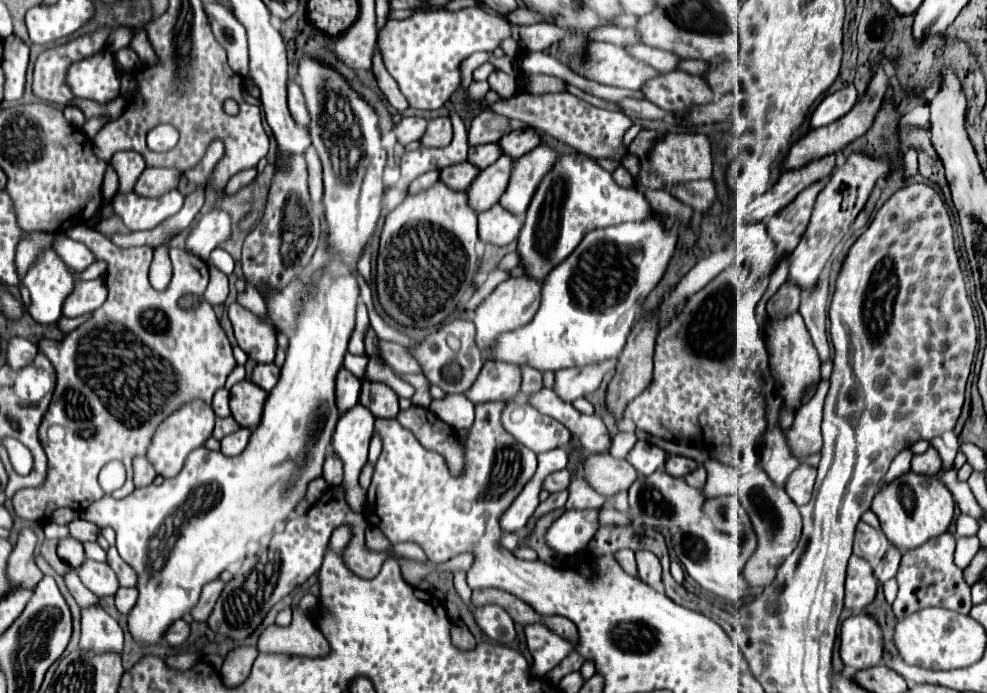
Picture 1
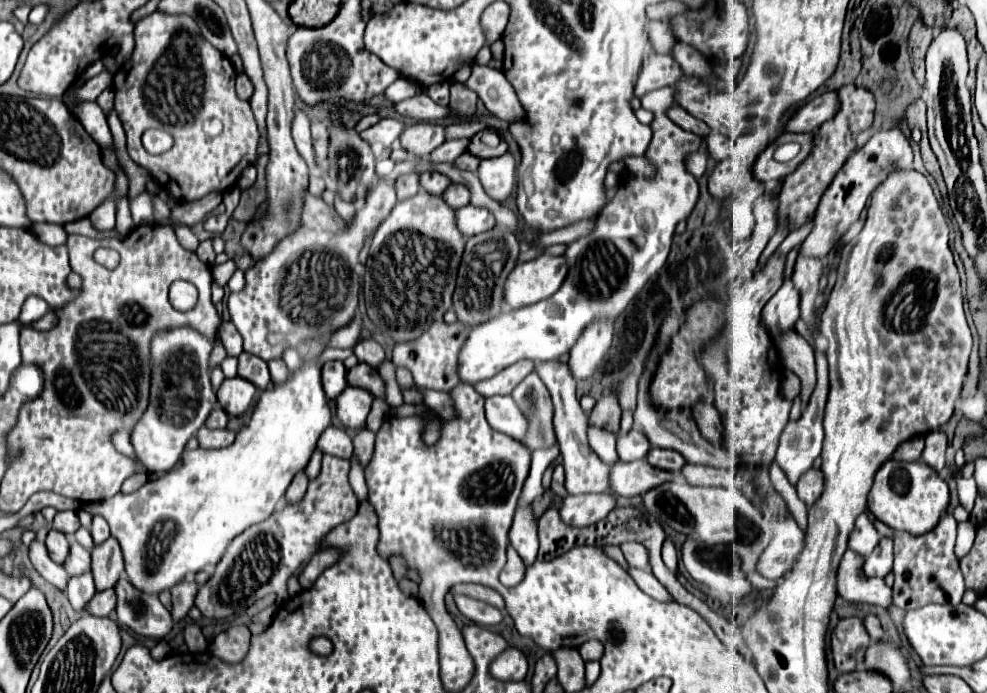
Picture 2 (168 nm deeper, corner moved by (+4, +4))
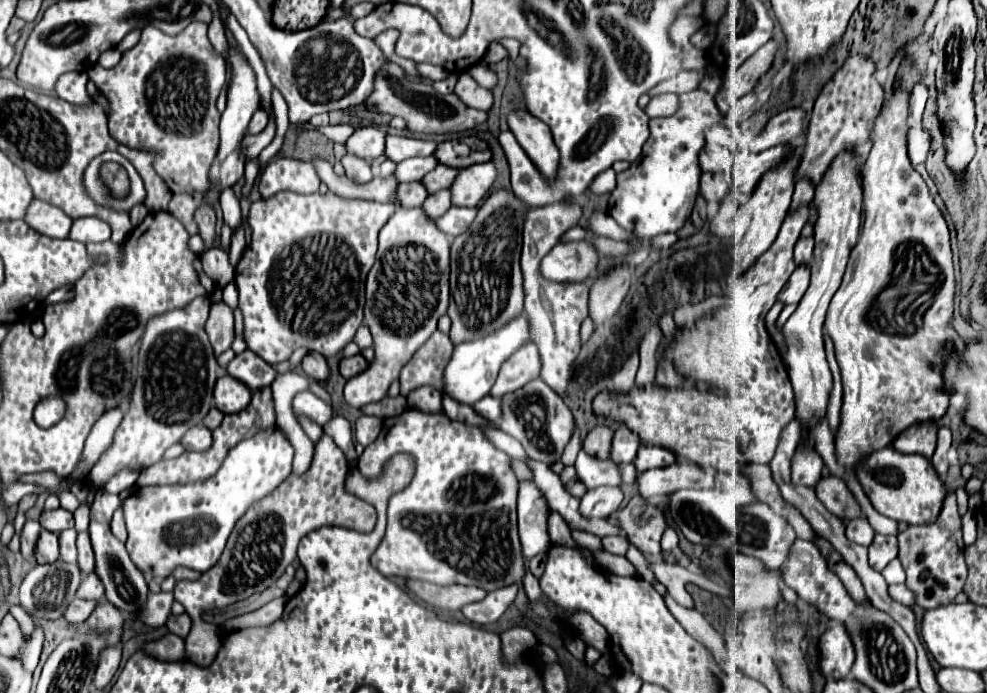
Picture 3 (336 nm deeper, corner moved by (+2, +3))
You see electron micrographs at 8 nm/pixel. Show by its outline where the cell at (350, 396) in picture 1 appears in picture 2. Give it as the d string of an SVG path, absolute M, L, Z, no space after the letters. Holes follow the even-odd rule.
M331 360L323 364L323 390L327 398L337 398L347 386L347 368L341 360Z

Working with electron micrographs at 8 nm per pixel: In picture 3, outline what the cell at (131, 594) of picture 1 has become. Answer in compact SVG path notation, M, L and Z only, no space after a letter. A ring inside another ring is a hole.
M75 597L65 611L65 619L71 621L71 623L81 623L93 613L95 607L97 607L97 601L87 601L87 599Z

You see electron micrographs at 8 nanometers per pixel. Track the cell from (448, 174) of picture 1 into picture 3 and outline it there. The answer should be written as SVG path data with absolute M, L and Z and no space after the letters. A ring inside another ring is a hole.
M411 181L411 183L401 183L401 189L397 189L397 201L399 205L405 207L417 207L425 201L429 191L421 181Z

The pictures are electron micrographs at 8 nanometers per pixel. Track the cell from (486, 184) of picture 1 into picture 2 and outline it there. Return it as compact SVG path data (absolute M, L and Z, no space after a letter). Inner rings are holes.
M449 184L447 190L443 192L443 200L447 206L457 210L457 208L469 204L469 190L463 184Z

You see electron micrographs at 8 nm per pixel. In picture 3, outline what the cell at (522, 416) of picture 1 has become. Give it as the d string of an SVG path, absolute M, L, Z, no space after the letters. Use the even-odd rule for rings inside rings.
M487 395L487 397L479 399L479 401L473 405L473 409L475 409L481 417L485 417L485 419L489 419L489 421L493 421L493 423L497 423L497 421L501 419L501 399L499 399L499 397Z

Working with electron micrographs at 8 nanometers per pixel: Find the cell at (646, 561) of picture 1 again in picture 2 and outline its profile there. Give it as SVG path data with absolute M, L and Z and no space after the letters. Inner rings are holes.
M627 542L627 544L621 544L619 548L621 548L625 560L629 562L629 566L633 566L633 568L647 568L649 560L647 560L645 546L641 546L639 542Z

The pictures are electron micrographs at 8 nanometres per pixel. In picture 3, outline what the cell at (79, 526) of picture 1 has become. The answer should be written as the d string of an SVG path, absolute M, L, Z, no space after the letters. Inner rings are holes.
M55 509L55 511L43 511L41 519L39 519L41 527L53 533L61 533L65 529L73 529L75 521L73 521L73 513L65 511L65 509Z

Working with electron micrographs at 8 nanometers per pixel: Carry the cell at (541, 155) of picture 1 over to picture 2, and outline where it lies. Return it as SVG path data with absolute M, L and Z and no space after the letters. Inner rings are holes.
M503 154L499 158L481 160L477 168L477 176L483 184L483 190L497 202L503 202L517 184L515 160L511 154Z

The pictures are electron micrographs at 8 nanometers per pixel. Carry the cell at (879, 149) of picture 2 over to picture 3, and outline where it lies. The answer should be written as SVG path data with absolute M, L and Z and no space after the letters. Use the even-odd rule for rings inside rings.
M913 127L907 133L907 149L909 149L909 159L913 165L919 165L927 159L929 151L929 133L921 127Z

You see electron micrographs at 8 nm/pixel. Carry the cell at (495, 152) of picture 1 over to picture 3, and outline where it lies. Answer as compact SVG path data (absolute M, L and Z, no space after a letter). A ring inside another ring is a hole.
M437 165L437 169L433 169L433 173L427 173L423 177L423 183L429 187L429 193L437 193L439 189L449 189L453 185L453 181L457 179L457 175L459 175L457 167Z

